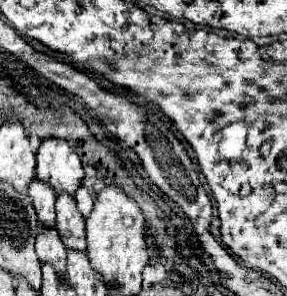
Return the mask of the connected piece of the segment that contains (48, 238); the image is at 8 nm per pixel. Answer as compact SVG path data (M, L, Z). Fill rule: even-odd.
M39 227L35 249L37 249L37 257L41 259L41 263L45 261L53 263L57 275L65 277L67 249L63 247L63 241L59 239L59 231L55 231L55 227Z

